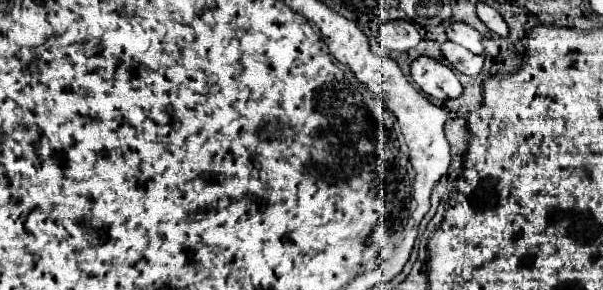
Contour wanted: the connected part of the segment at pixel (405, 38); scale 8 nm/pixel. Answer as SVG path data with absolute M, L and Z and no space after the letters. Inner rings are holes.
M390 20L380 26L378 42L388 50L410 50L420 42L420 34L408 20Z

